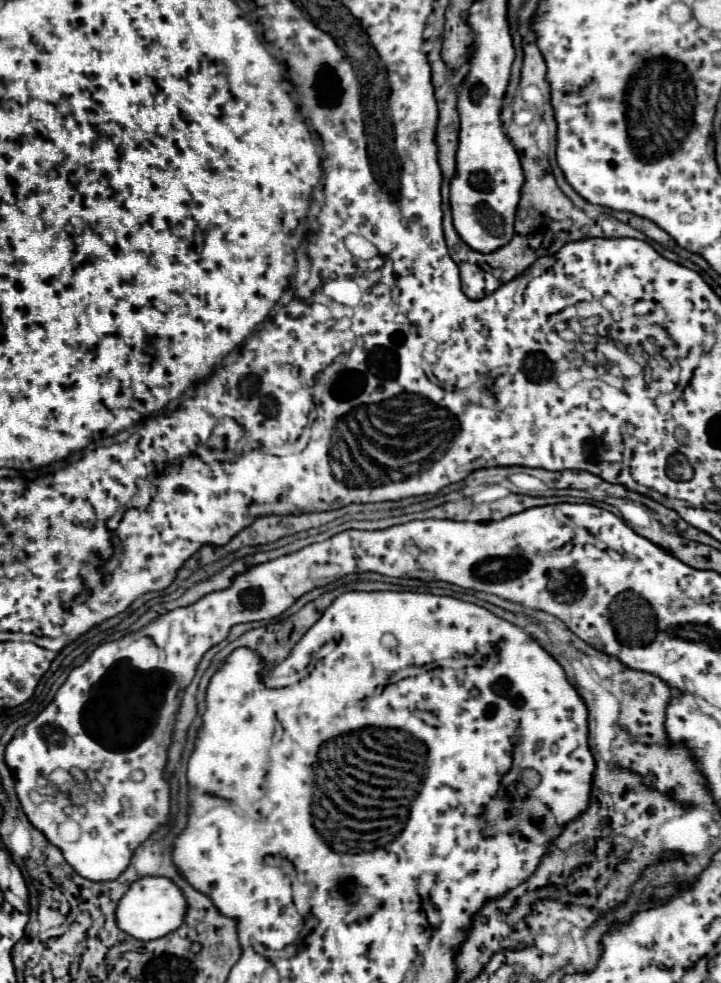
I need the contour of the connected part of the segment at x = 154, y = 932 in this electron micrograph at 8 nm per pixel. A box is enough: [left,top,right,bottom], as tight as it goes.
[116,876,188,942]

